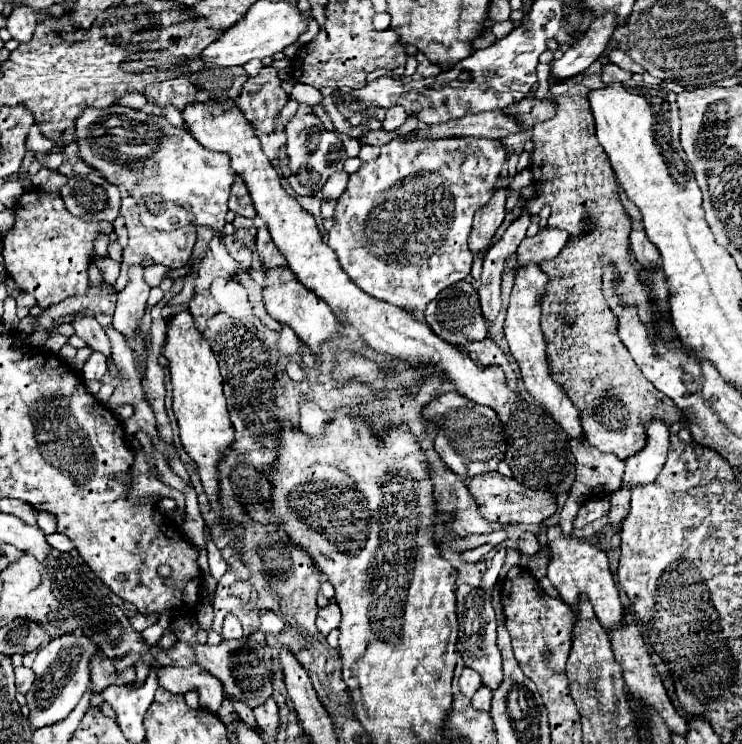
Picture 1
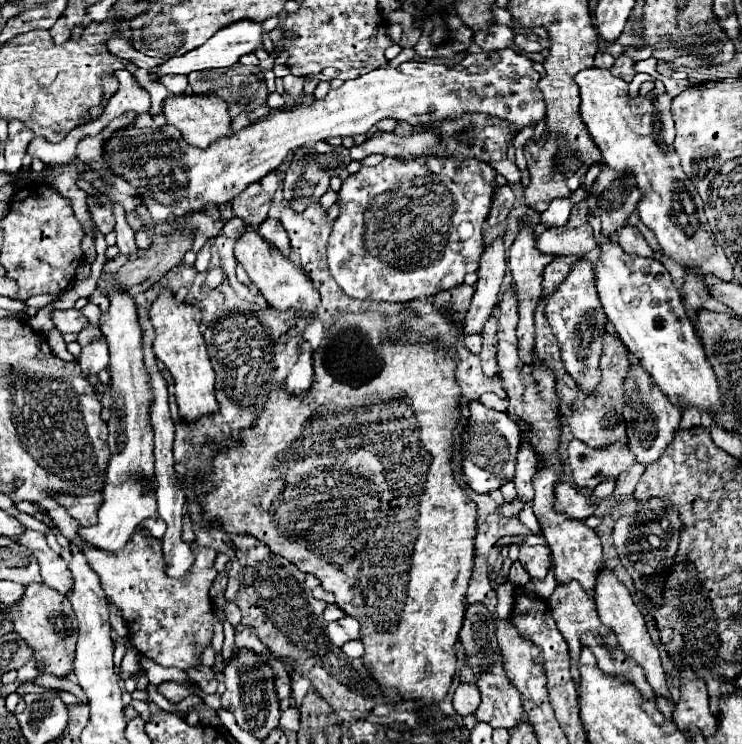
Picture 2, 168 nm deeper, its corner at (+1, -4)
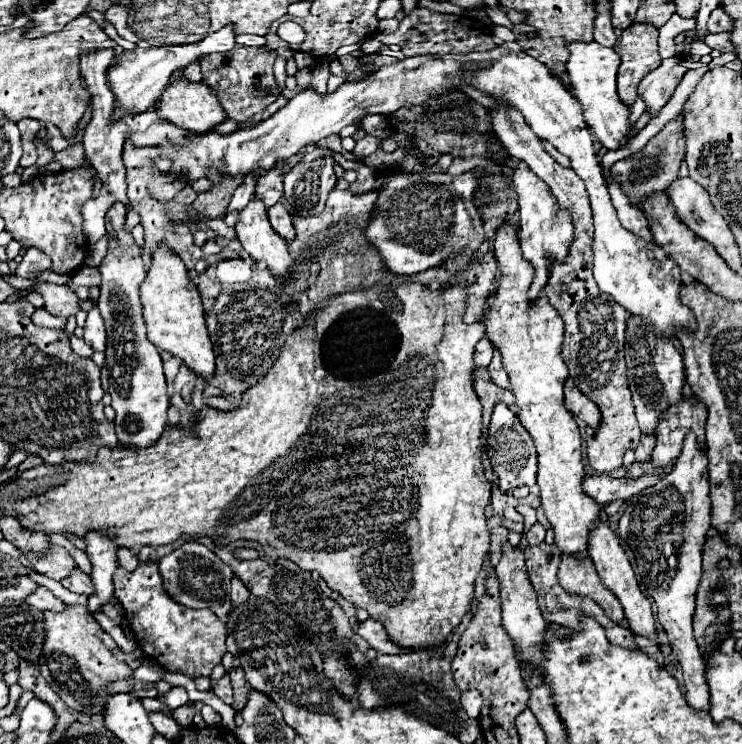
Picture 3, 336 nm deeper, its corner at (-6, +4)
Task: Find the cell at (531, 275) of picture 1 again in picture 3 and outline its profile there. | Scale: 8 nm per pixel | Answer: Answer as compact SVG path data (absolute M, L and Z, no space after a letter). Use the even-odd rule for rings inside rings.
M520 161L518 167L514 169L512 183L514 183L514 189L518 193L518 205L520 205L518 213L520 213L520 247L522 247L522 255L536 269L536 277L534 277L534 283L530 287L528 295L530 295L530 299L536 299L540 289L544 289L544 285L548 283L550 263L566 259L570 239L574 235L574 223L570 219L570 213L558 205L558 199L554 197L550 187L540 177L536 177L524 161Z

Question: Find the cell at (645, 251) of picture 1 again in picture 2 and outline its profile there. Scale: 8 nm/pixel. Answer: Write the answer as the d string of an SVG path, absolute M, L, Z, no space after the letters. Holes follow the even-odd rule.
M623 227L617 231L617 235L619 235L619 245L623 247L623 251L627 251L631 255L641 255L641 257L655 255L653 249L647 245L643 235L635 227Z

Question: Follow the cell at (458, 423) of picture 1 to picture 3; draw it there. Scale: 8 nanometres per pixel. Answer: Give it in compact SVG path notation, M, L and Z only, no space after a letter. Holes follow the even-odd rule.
M502 403L494 407L490 433L488 433L488 455L492 459L494 471L500 479L500 489L510 491L520 485L532 487L536 483L536 449L528 431L522 427L520 419Z

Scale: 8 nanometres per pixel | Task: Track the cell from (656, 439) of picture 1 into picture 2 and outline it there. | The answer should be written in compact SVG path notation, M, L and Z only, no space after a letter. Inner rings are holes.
M631 357L631 363L633 367L625 379L627 405L623 409L623 417L627 425L631 451L635 451L635 461L641 465L651 465L655 463L655 459L659 459L659 455L663 455L663 451L675 437L675 431L679 429L679 421L681 421L681 409L669 403L669 399L659 391L659 387L655 387L653 379L647 375L647 371L639 365L635 357Z

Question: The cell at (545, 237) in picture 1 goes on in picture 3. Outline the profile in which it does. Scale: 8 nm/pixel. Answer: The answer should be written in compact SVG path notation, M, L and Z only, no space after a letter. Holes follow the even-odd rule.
M684 111L672 119L656 137L652 137L646 147L642 151L638 151L636 155L622 159L618 163L612 165L612 177L624 187L626 195L630 197L630 201L636 205L638 199L654 193L654 191L666 191L670 187L670 181L674 181L678 177L680 171L680 163L684 161L686 155L686 139L684 139Z

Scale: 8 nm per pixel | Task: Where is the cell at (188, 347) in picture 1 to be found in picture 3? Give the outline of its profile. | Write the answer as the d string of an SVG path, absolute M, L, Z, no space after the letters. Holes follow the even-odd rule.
M160 243L152 253L152 263L146 279L140 287L140 299L144 305L144 319L148 325L148 339L158 347L180 357L194 373L214 375L214 353L208 339L202 299L196 285L188 277L188 269L182 259L166 245Z

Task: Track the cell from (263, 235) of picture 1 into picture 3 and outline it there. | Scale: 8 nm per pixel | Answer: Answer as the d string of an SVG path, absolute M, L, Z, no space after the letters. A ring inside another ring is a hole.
M278 201L276 205L272 205L272 207L268 209L268 219L270 219L274 231L276 231L282 239L286 239L286 241L292 241L292 239L294 239L292 217L290 217L290 213L288 213L288 209L286 209L284 203Z

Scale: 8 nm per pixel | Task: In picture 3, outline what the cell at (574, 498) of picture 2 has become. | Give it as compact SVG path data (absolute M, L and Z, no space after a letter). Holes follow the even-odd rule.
M650 473L650 475L636 477L636 479L630 479L630 477L614 479L610 475L592 475L592 477L584 479L582 487L594 501L598 501L600 505L608 505L612 501L628 499L628 497L640 493L642 489L656 485L658 479L662 479L662 473L660 475Z

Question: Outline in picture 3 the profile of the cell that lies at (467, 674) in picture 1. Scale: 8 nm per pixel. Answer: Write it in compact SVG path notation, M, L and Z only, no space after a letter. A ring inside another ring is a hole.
M476 689L464 691L462 693L462 707L468 717L478 717L480 709L482 709L482 695Z

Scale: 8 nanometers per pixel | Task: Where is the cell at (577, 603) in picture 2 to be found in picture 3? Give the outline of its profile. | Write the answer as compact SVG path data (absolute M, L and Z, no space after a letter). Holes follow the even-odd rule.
M564 555L560 561L558 579L560 579L560 585L568 593L586 595L586 597L594 599L612 621L616 621L616 623L624 621L624 613L622 613L622 605L618 603L618 597L612 595L608 587L604 587L590 557L574 559L574 557Z

